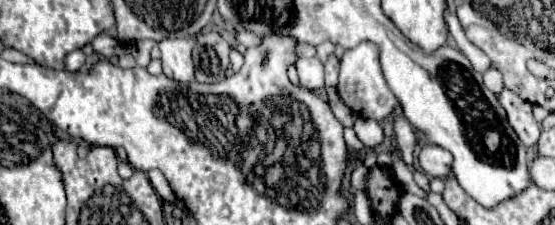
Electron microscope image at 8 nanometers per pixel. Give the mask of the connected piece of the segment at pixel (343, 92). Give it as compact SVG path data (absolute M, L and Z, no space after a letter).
M369 41L361 43L353 49L347 49L345 55L341 57L341 71L339 71L337 91L353 113L357 113L359 117L375 119L375 121L385 119L399 105L395 95L391 93L391 89L387 87L387 83L383 79L381 65L379 65L379 49Z

